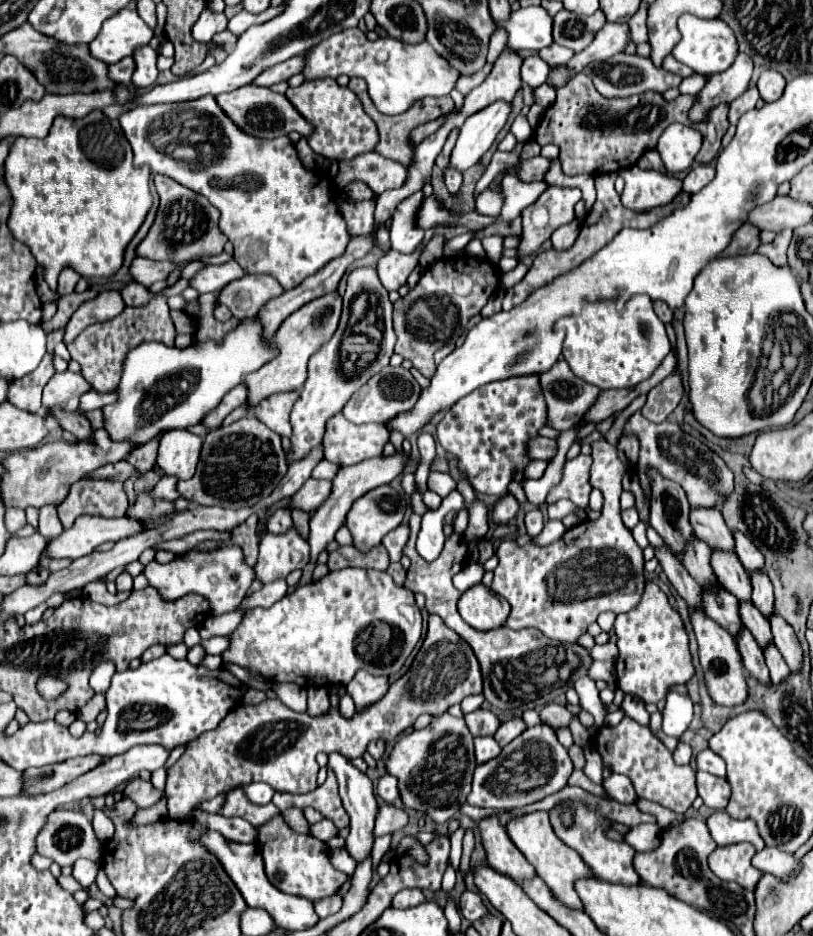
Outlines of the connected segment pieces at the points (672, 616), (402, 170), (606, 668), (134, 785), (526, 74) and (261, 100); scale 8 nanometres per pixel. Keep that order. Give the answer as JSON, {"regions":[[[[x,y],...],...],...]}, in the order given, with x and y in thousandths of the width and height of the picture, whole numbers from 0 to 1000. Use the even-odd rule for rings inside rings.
{"regions":[[[[795,622],[785,647],[775,654],[760,656],[755,675],[760,679],[758,716],[763,737],[787,744],[792,750],[809,752],[819,746],[824,733],[844,731],[856,720],[839,660],[804,622]]],[[[448,165],[445,169],[435,169],[435,173],[418,173],[416,188],[411,190],[413,199],[426,199],[435,192],[445,192],[462,207],[470,207],[480,201],[492,201],[502,190],[502,179],[492,173],[460,165]]],[[[731,707],[723,714],[723,722],[728,726],[745,726],[745,729],[755,729],[755,709],[753,707]]],[[[165,831],[162,835],[157,835],[157,840],[153,842],[153,848],[162,853],[170,859],[170,863],[185,863],[192,857],[197,857],[202,850],[197,844],[187,840],[187,835],[180,835],[175,831]]],[[[652,60],[642,66],[642,88],[647,88],[654,94],[662,94],[672,88],[677,77],[677,71],[664,60]]],[[[305,90],[300,94],[293,94],[288,98],[268,100],[266,103],[268,113],[276,118],[276,122],[303,143],[315,147],[342,147],[354,145],[357,141],[367,141],[369,145],[381,143],[384,135],[367,122],[367,118],[357,111],[357,107],[349,100],[339,100],[332,94],[322,94],[315,90]]]]}

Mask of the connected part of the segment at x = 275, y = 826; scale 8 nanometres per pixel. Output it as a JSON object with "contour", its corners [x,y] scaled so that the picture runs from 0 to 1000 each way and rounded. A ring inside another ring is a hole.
{"contour":[[[347,872],[337,874],[337,878],[330,878],[320,885],[322,893],[317,893],[320,910],[327,923],[327,936],[330,940],[347,953],[359,957],[371,957],[381,964],[406,959],[416,953],[416,949],[426,942],[426,934],[416,932],[406,921],[406,906],[401,900],[381,893],[381,891],[367,891],[359,885],[352,882]]]}

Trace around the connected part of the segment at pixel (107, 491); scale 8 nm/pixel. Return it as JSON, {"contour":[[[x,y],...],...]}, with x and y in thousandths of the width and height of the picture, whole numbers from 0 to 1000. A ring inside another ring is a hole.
{"contour":[[[101,513],[86,521],[81,538],[71,541],[71,551],[79,564],[86,564],[101,549],[153,551],[157,530],[150,515],[140,513]]]}

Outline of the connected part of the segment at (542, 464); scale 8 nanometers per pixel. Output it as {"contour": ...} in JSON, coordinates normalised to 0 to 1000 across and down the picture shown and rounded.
{"contour":[[[657,491],[657,494],[652,494],[652,496],[645,500],[645,509],[647,509],[647,511],[654,511],[654,513],[662,513],[662,511],[667,511],[672,498],[674,498],[672,491]]]}

